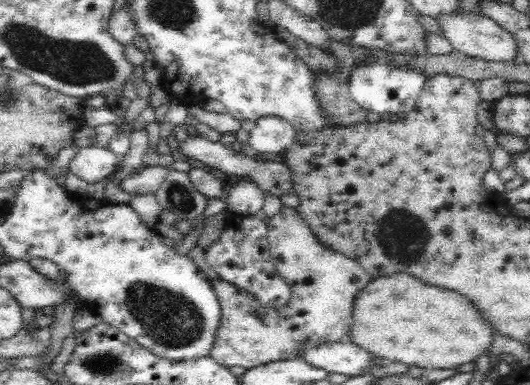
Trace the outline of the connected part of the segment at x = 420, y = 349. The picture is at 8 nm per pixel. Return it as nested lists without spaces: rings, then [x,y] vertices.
[[[405,272],[394,273],[394,275],[383,276],[382,278],[372,278],[372,281],[360,290],[353,301],[353,313],[352,319],[349,323],[349,339],[354,345],[361,347],[364,351],[368,351],[369,355],[372,355],[380,362],[390,363],[404,363],[404,365],[416,365],[416,367],[427,367],[434,369],[451,369],[456,365],[462,365],[462,363],[468,363],[468,361],[474,362],[476,357],[490,345],[490,339],[492,339],[492,324],[485,323],[481,312],[477,311],[477,308],[473,306],[473,303],[469,302],[464,296],[453,291],[446,290],[445,288],[432,287],[429,284],[424,284],[421,280],[414,278],[412,275],[408,275]]]

